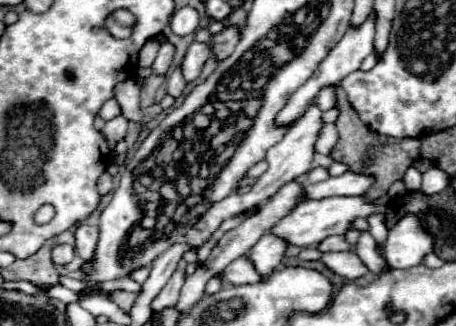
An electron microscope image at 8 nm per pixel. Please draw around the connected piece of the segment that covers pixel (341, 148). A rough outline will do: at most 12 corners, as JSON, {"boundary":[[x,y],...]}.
{"boundary":[[337,87],[339,143],[331,157],[373,173],[381,197],[421,151],[423,137],[371,131]]}

